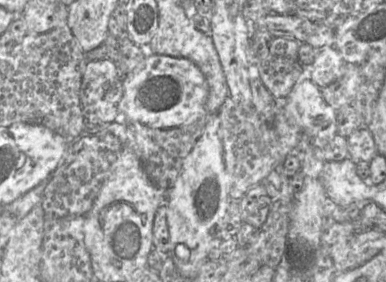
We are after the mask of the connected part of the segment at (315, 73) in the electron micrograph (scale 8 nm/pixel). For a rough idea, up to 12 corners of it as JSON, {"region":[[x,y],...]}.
{"region":[[333,46],[314,49],[309,77],[319,88],[339,78],[344,62]]}

